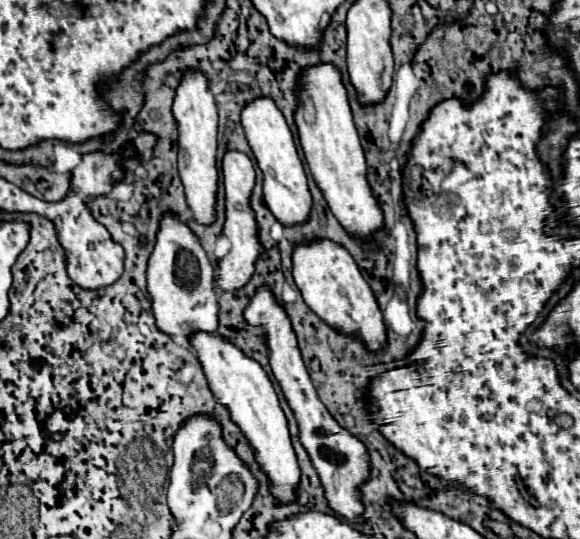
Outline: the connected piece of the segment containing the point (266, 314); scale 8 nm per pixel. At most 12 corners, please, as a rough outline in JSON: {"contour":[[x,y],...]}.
{"contour":[[267,286],[243,318],[263,330],[269,364],[319,472],[347,522],[365,506],[365,444],[317,398],[289,314]]}

